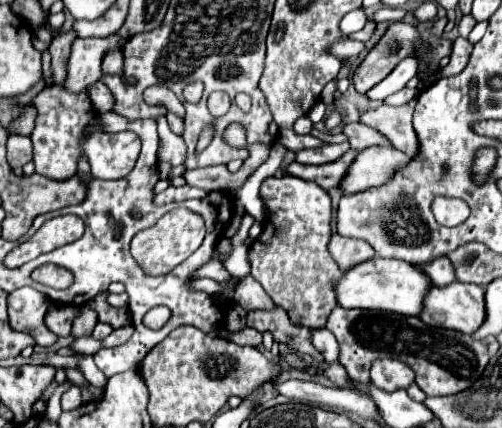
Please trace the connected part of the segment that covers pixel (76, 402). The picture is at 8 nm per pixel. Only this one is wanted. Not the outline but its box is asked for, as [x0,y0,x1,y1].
[61,384,81,412]

